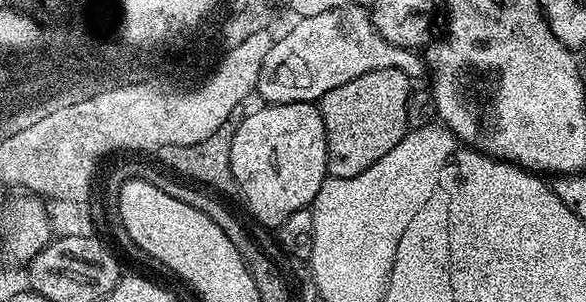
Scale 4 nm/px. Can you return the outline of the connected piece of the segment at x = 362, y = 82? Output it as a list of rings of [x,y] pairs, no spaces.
[[[398,69],[367,71],[351,83],[343,83],[323,95],[319,108],[327,135],[327,173],[331,177],[354,177],[379,163],[391,147],[409,132],[407,103],[411,78]]]

